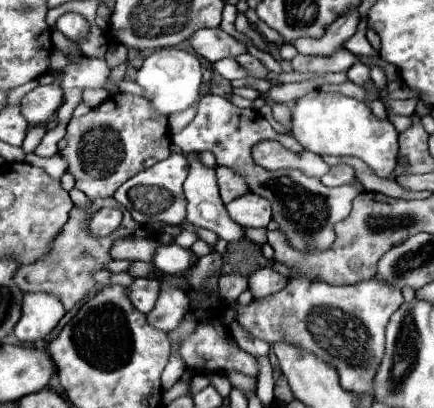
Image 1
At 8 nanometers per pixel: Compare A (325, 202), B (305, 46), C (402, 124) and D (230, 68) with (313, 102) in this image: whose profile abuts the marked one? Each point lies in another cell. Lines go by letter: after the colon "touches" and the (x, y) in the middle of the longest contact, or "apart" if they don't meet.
A: touches (297, 141)
B: apart
C: touches (392, 124)
D: apart

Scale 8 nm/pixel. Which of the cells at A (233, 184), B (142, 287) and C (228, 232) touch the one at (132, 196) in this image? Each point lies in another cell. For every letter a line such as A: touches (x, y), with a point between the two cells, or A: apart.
A: apart
B: apart
C: touches (183, 192)

